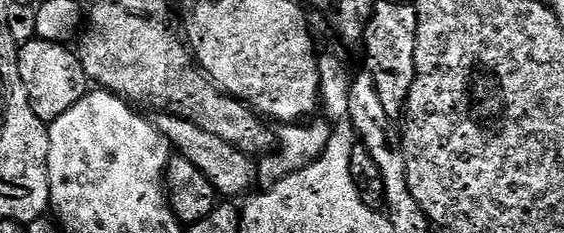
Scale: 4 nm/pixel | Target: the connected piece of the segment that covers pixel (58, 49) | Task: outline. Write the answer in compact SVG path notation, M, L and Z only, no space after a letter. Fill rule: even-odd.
M31 37L30 41L18 46L18 67L20 80L24 80L24 88L28 92L28 104L32 104L32 112L36 112L36 116L40 116L40 120L47 124L64 116L64 112L68 112L72 104L80 104L80 100L88 92L84 68L77 53L69 45Z

